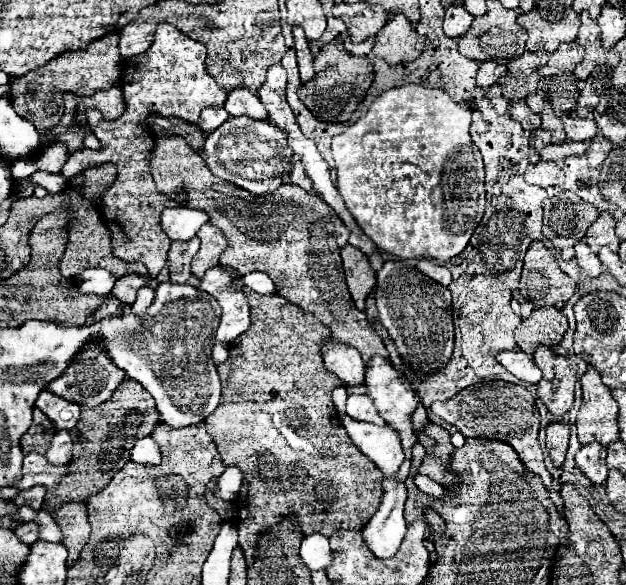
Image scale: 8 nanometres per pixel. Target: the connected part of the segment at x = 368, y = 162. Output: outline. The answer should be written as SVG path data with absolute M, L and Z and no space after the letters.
M405 84L401 88L391 88L381 92L369 106L367 114L361 116L355 124L351 124L343 134L333 136L331 142L331 150L333 150L333 160L335 160L335 168L337 168L337 190L345 200L345 206L349 208L349 212L353 214L353 218L357 220L357 224L361 226L361 230L373 240L373 244L383 250L389 252L397 258L429 258L429 260L437 260L437 262L445 262L457 254L461 254L465 250L465 246L469 244L471 238L471 228L467 228L467 232L451 232L451 228L447 228L447 224L443 224L443 160L451 160L451 156L455 156L455 152L467 152L467 148L471 148L473 140L469 136L469 126L471 126L471 112L469 108L461 108L459 104L455 104L447 92L443 92L441 88L427 88L421 84Z

